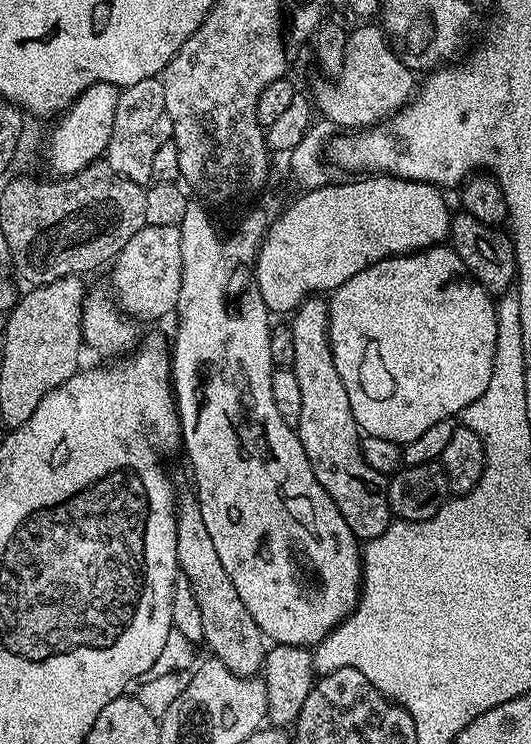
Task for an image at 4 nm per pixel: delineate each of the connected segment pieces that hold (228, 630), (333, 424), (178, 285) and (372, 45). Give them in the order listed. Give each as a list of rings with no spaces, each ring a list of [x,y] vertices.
[[[192,490],[184,493],[181,491],[176,497],[176,567],[179,575],[190,582],[194,598],[198,598],[204,644],[212,651],[209,653],[222,661],[234,674],[257,675],[264,666],[266,637],[254,618],[250,618],[250,610],[246,610],[242,598],[238,598],[238,590],[234,590],[230,574],[226,574],[226,569],[218,559],[218,550],[206,530],[202,510],[196,501],[195,491]]]
[[[320,294],[309,296],[291,317],[290,327],[294,334],[294,362],[290,367],[294,378],[298,378],[302,397],[302,418],[298,418],[295,430],[300,435],[302,450],[306,450],[306,458],[310,458],[310,470],[314,478],[318,478],[322,490],[330,494],[334,506],[338,506],[342,518],[346,518],[346,526],[350,526],[357,540],[367,542],[378,538],[378,534],[385,532],[394,519],[388,501],[388,480],[366,462],[360,449],[362,433],[356,424],[354,410],[350,410],[350,398],[346,386],[342,386],[338,366],[334,366],[334,354],[328,341],[328,300]]]
[[[145,224],[126,246],[122,246],[116,259],[111,261],[111,268],[111,291],[125,316],[140,322],[171,317],[176,310],[178,290],[182,290],[182,234],[179,227]]]
[[[372,22],[356,27],[360,28],[352,28],[347,33],[343,75],[335,82],[321,82],[314,95],[319,115],[321,112],[340,130],[363,130],[387,120],[411,101],[418,87],[413,69],[406,67],[396,55],[396,49],[389,44],[383,27]]]

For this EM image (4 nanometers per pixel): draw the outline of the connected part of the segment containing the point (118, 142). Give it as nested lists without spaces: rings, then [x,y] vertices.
[[[152,77],[121,89],[118,106],[114,110],[114,130],[110,130],[106,163],[122,178],[148,186],[153,183],[150,166],[154,153],[161,148],[162,142],[171,139],[172,123],[166,110],[163,81],[159,77]]]

